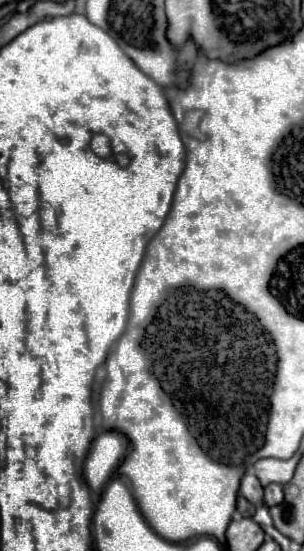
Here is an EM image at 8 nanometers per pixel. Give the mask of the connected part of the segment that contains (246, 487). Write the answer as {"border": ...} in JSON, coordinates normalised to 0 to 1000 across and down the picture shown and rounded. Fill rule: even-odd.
{"border":[[[806,860],[793,871],[793,889],[786,889],[826,915],[839,918],[872,918],[865,911],[865,882],[845,871],[839,860]]]}

